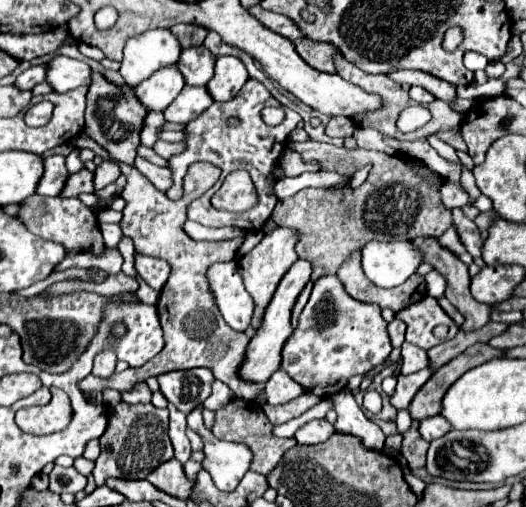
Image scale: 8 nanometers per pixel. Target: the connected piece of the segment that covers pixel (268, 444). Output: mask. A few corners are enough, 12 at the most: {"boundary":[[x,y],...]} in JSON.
{"boundary":[[254,401],[216,411],[212,433],[254,453],[250,469],[268,475],[296,445],[274,437]]}

